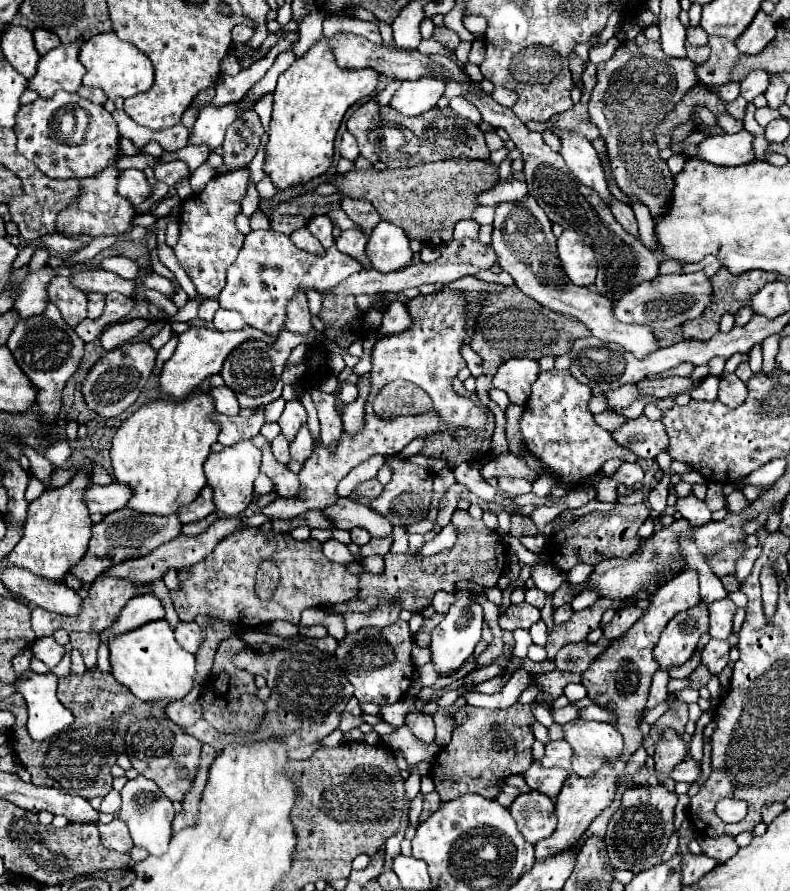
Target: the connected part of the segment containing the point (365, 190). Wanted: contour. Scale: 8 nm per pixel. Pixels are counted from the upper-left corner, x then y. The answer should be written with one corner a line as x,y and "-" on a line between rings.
450,158
398,170
352,170
348,174
336,174
334,182
338,192
372,202
382,220
404,228
410,238
438,246
452,240
458,220
472,218
474,208
478,208
478,194
494,188
498,178
498,166
492,160

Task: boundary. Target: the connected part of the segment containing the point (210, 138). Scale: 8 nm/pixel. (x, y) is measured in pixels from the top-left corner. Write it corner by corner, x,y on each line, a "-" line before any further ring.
232,102
226,106
204,106
196,124
194,124
194,136
190,138
190,144
206,142
212,150
220,146
224,140
226,128
242,116
240,102

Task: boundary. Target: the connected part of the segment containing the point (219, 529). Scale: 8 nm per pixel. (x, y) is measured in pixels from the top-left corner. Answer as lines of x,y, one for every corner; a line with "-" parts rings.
238,516
238,518
218,518
218,520
216,520
214,524
210,524
208,530
202,532
200,536
190,538
190,536
180,534
176,540
172,540
172,542
168,542
168,544
156,548
152,554
148,554
148,556
144,556
144,558
136,558
136,560
122,562
122,564
118,564
118,566
112,566
112,568
108,568
104,574
110,574
110,576
114,576
114,578
118,578
118,580
144,582
144,584
150,584
150,582
154,582
154,580
162,580
168,570
176,570
176,572
178,572
178,570
182,570
182,568
186,568
186,566
194,566
196,562
200,562
200,560
204,560
208,554
212,554
212,550
216,548
216,544
218,544
220,540
224,540
228,534
240,530
240,526
238,526
240,518
242,518
242,516

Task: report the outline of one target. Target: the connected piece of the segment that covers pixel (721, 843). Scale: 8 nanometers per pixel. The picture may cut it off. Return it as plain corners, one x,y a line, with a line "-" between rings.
720,836
720,838
700,838
700,848
702,854
716,858
720,862
730,860
736,852
738,852
738,844
734,840
734,836

